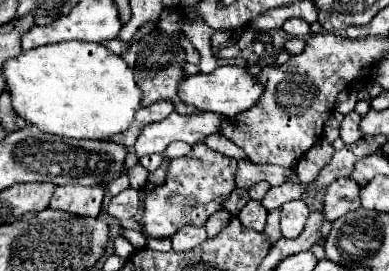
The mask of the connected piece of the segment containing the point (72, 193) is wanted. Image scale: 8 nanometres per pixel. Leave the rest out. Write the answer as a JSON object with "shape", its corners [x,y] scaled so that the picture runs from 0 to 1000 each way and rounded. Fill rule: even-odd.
{"shape":[[[162,683],[147,690],[126,749],[131,771],[177,779],[213,801],[249,801],[265,742],[265,690],[208,690],[208,683]]]}

